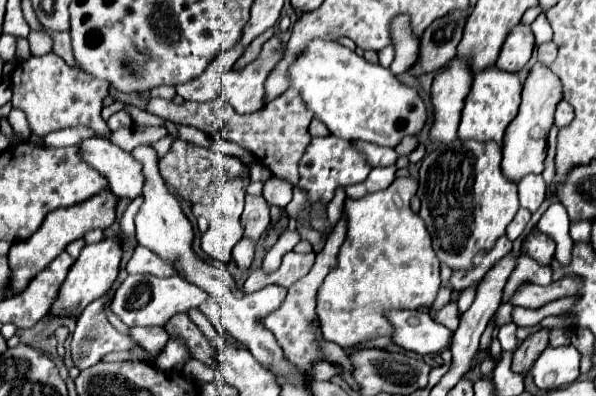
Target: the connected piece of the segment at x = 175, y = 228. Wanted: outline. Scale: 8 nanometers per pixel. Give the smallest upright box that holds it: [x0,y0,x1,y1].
[132,145,298,379]

